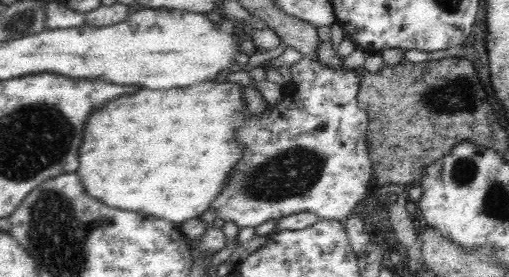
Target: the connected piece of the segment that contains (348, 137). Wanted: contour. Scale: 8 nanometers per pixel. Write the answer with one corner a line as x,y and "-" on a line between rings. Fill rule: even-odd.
303,56
299,62
295,62
295,64
289,68
289,72
291,73
292,80
296,84
295,90
291,92
290,96
285,98
282,97
275,106
271,106
271,108
269,108
271,114
265,112
261,118
247,116
247,120
242,120
241,116
240,126
237,132
239,132
239,138
241,138
243,144
245,144
245,158
237,164
237,168
235,168
231,180
229,180
227,186
223,188
223,192
221,192
220,196
216,197
216,200
211,202
211,206
209,206
209,208
213,207
216,210
218,218
225,220
225,222
233,221
239,228
256,228
256,226
263,224
263,222
267,222
267,220
279,220
279,218
283,218
284,216
290,216
301,212
311,212
320,219
338,220
342,223
343,220
347,220
347,218
353,214
352,211
357,208
356,204
367,196
367,188
369,188
369,184
373,180
372,162
368,155
366,143
369,116
363,109
359,110
359,108
357,108
356,99
362,77
358,76
357,72
353,70
348,70
348,72
343,72
343,70
331,70
331,68
317,63
315,58
305,56

